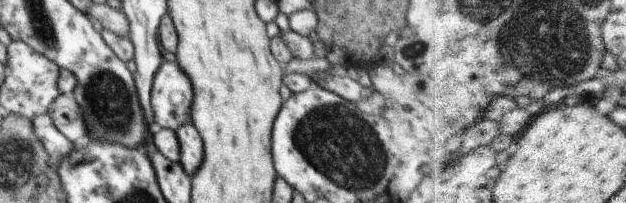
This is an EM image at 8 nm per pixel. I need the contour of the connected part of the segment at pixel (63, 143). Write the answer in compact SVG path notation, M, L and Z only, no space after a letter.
M47 113L37 115L31 119L31 122L36 137L42 142L52 161L56 165L62 163L62 159L66 158L74 149L73 142L58 131Z

